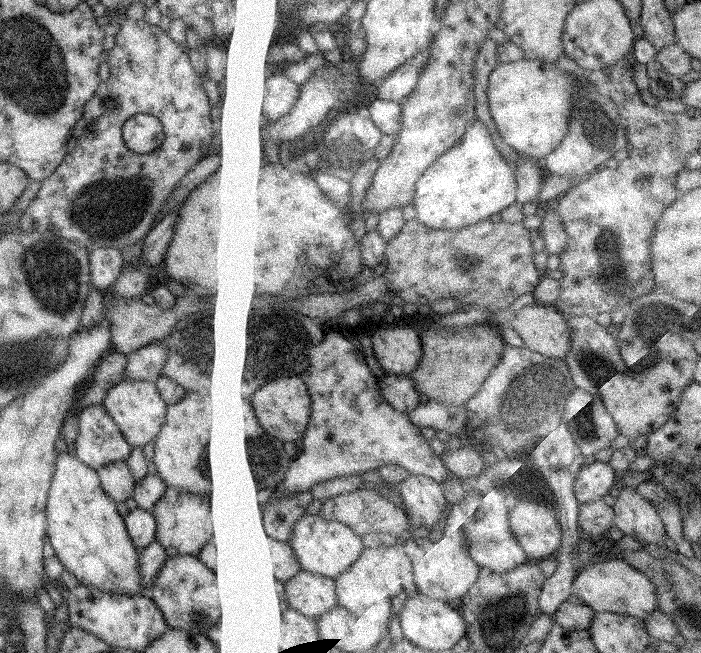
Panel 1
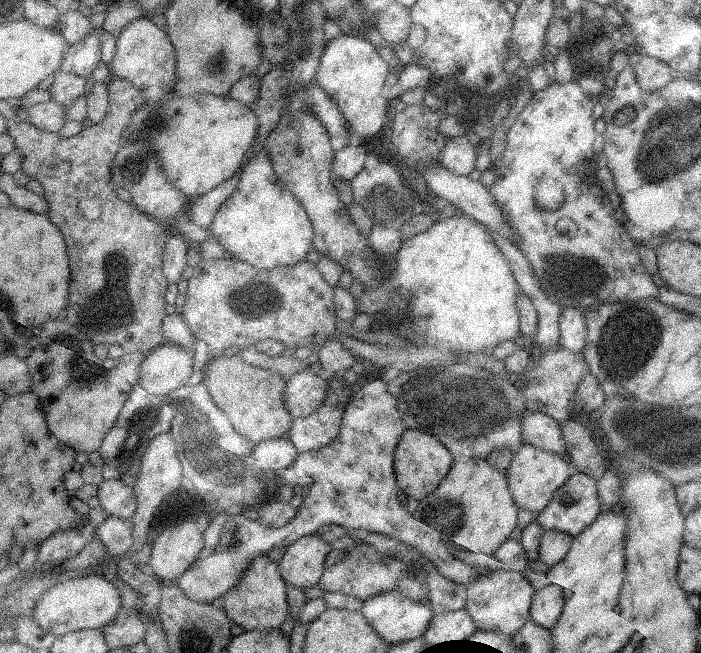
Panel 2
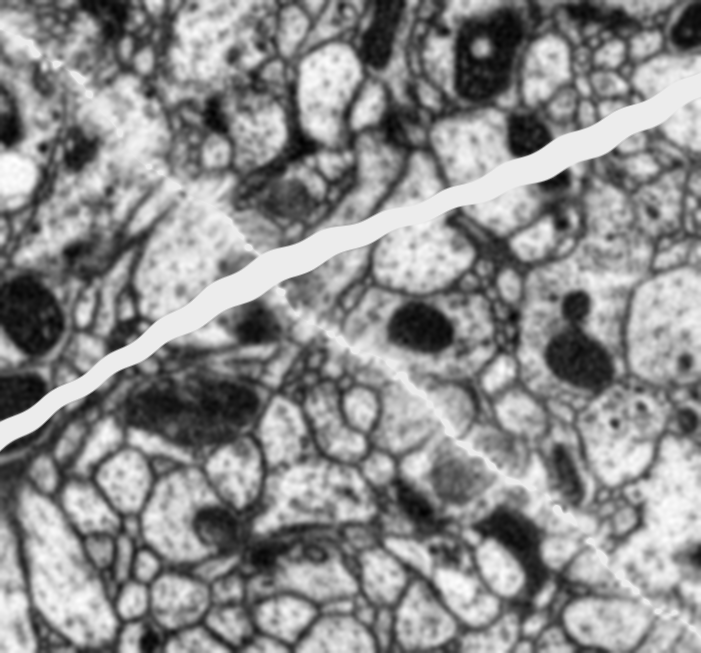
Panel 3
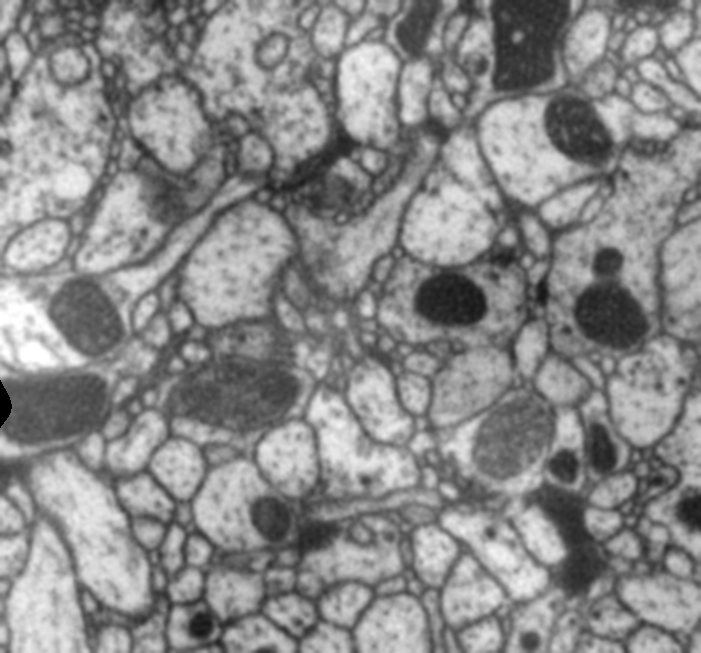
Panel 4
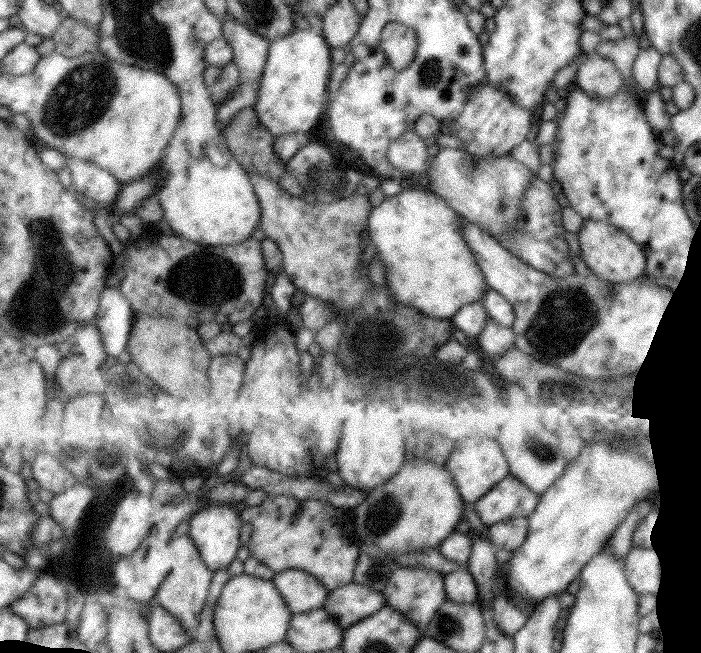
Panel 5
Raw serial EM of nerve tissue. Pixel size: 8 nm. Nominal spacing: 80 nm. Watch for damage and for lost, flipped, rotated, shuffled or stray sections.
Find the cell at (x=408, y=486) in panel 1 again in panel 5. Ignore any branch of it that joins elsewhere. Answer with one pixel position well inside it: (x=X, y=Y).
(x=218, y=531)

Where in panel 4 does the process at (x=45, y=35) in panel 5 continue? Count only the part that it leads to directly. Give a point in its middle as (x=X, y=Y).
(x=640, y=43)

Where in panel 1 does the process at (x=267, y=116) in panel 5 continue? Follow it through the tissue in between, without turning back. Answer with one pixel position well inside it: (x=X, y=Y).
(x=399, y=23)

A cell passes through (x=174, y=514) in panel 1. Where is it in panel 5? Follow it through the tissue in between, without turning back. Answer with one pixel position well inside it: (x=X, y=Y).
(x=416, y=593)

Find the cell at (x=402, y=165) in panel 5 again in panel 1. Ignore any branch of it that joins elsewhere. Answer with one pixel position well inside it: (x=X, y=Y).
(x=278, y=95)

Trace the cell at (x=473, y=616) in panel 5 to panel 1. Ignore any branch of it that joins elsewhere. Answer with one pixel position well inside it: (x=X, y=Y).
(x=150, y=560)

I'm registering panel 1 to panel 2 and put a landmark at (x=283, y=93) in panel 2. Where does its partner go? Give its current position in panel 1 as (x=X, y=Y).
(x=464, y=51)

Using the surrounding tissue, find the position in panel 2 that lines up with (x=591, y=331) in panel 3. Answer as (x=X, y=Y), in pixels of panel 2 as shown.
(x=97, y=282)

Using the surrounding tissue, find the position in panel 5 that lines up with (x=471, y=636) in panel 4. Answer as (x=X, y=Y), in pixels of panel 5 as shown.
(x=185, y=632)

